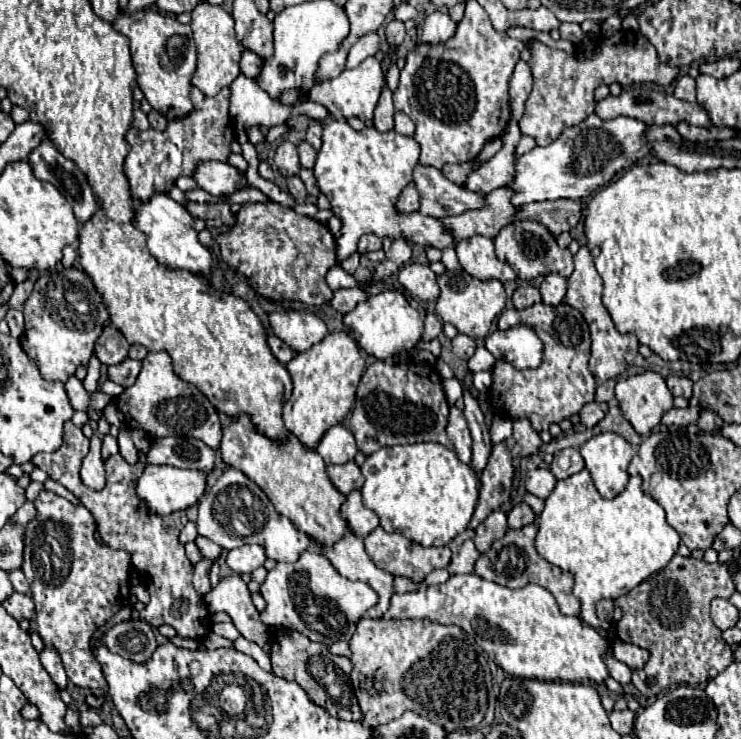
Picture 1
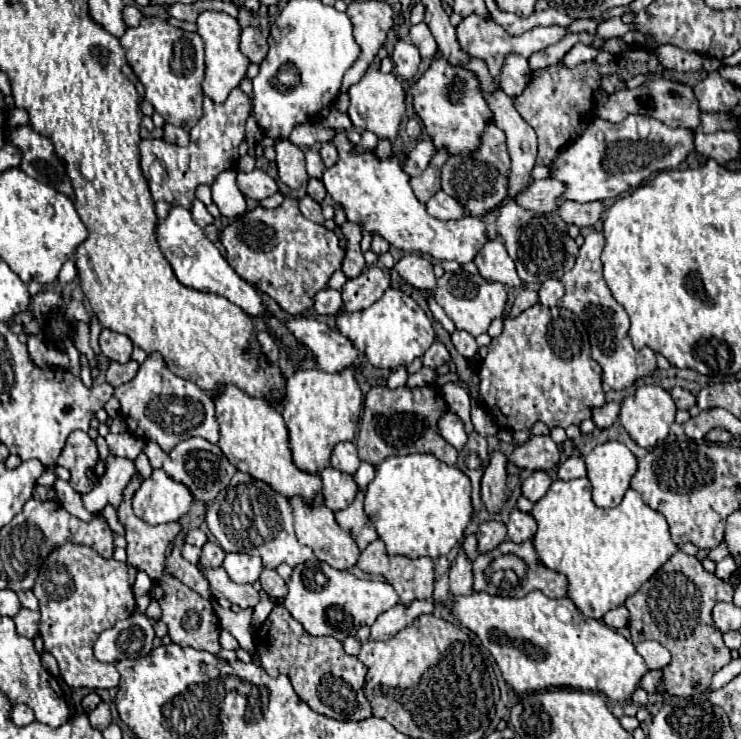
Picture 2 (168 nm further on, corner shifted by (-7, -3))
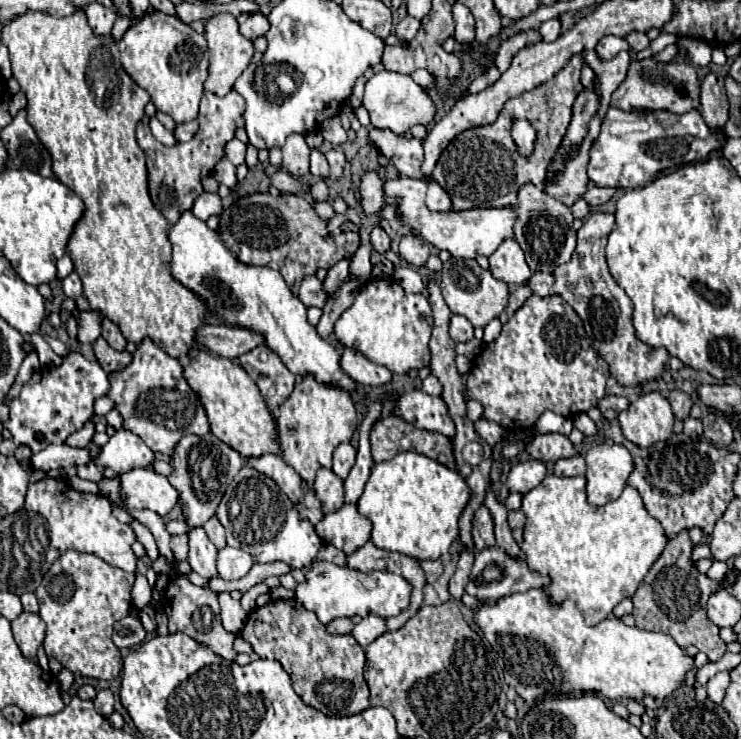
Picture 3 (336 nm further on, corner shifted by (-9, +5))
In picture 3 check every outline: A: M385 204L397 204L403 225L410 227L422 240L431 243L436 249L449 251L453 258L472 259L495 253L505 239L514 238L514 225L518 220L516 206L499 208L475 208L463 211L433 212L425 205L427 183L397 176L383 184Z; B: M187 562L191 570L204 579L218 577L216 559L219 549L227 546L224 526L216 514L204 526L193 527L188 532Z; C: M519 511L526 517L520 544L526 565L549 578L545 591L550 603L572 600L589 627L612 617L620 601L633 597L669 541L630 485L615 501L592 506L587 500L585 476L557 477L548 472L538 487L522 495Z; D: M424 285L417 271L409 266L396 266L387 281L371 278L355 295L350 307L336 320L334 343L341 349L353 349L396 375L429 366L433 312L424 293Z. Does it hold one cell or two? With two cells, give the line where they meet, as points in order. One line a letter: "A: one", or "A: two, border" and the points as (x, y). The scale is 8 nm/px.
A: one
B: two, border (203, 526), (202, 528), (209, 540), (218, 549)
C: one
D: two, border (391, 276), (406, 291), (423, 292)

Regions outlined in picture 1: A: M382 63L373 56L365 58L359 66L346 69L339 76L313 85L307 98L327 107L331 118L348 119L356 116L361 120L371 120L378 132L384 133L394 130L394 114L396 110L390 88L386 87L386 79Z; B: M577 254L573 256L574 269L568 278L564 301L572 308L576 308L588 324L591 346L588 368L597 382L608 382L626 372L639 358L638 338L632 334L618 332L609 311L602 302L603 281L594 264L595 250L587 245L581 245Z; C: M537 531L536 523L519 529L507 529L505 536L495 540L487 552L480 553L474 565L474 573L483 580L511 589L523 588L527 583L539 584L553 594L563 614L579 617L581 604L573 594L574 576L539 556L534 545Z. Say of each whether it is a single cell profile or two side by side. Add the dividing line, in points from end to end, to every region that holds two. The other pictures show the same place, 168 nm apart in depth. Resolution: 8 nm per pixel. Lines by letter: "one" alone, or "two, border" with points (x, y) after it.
A: two, border (385, 86), (381, 90), (378, 102), (374, 107), (372, 118)
B: one
C: one

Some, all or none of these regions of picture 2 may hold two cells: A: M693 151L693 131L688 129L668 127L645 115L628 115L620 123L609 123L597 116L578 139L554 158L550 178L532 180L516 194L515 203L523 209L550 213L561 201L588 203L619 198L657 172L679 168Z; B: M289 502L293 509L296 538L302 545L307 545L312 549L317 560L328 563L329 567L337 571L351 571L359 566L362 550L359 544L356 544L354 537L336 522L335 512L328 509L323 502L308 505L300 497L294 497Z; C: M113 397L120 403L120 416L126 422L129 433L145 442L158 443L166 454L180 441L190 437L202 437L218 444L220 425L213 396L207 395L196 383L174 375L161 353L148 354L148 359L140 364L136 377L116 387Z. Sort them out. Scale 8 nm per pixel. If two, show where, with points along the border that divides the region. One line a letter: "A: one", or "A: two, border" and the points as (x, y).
A: two, border (550, 178), (559, 180), (563, 184), (563, 191), (560, 195), (561, 200)
B: one
C: one

